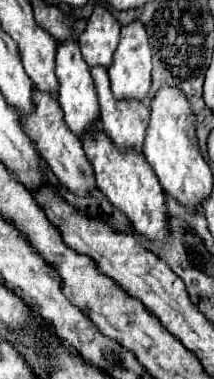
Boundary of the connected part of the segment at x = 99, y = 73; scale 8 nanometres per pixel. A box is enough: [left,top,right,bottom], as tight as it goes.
[90,67,148,149]

